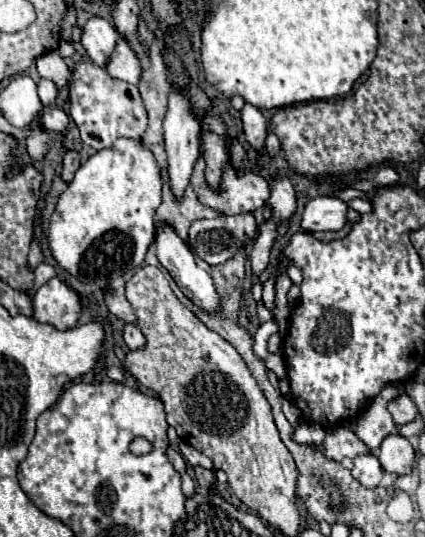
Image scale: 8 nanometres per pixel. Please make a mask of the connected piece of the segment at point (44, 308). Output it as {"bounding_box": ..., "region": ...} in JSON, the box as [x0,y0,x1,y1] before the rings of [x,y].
{"bounding_box":[34,278,80,330],"region":[[[58,278],[48,280],[34,296],[34,320],[56,326],[56,330],[70,330],[78,322],[80,302],[78,294]]]}

